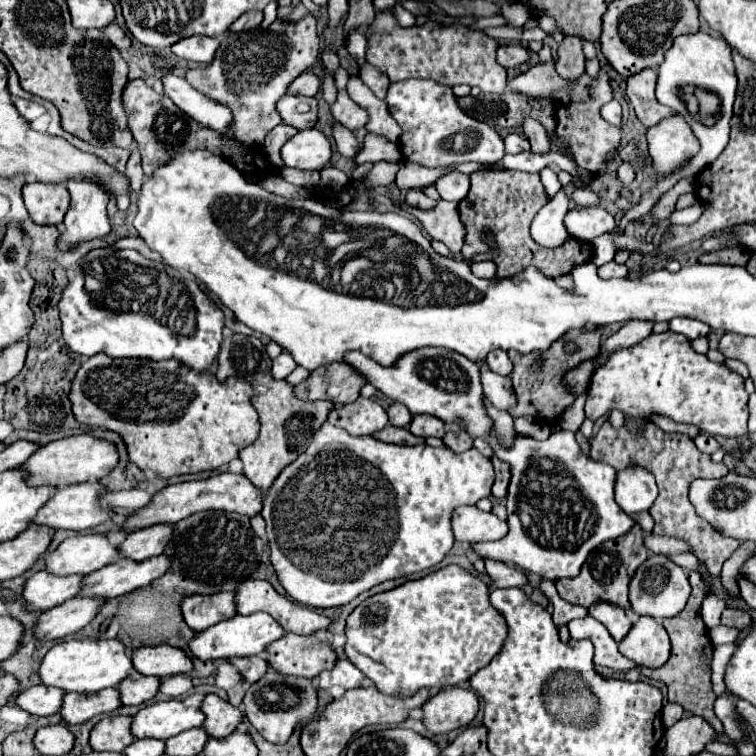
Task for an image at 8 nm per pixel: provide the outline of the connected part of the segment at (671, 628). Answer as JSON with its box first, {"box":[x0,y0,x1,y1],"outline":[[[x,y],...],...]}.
{"box":[642,573,724,733],"outline":[[[690,573],[690,585],[692,585],[692,595],[690,595],[684,611],[672,619],[662,621],[662,625],[668,631],[670,641],[672,641],[672,655],[670,655],[668,663],[664,663],[658,669],[644,667],[642,675],[650,677],[650,679],[664,681],[668,687],[668,701],[680,703],[692,715],[702,715],[706,721],[710,721],[714,725],[714,729],[718,733],[722,733],[724,731],[722,721],[714,715],[716,695],[712,691],[712,679],[710,679],[710,675],[712,675],[710,665],[712,665],[712,649],[714,647],[710,643],[708,629],[706,629],[702,615],[700,615],[700,605],[702,605],[702,599],[706,593],[706,585],[698,573]]]}

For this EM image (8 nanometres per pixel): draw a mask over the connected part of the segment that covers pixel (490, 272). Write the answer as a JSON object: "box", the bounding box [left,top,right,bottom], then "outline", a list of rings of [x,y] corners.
{"box":[472,261,496,277],"outline":[[[490,261],[472,263],[472,273],[476,277],[496,277],[496,265],[490,265]]]}

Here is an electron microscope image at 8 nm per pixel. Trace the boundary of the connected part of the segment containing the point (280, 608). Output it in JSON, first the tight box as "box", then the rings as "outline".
{"box":[236,579,332,635],"outline":[[[260,579],[246,581],[238,587],[238,591],[236,591],[236,611],[240,615],[252,615],[252,613],[258,613],[258,611],[270,613],[286,631],[292,631],[296,635],[312,635],[312,633],[316,633],[320,629],[328,629],[332,625],[330,617],[320,615],[314,609],[310,609],[306,605],[300,605],[300,603],[280,595],[268,581],[260,581]]]}

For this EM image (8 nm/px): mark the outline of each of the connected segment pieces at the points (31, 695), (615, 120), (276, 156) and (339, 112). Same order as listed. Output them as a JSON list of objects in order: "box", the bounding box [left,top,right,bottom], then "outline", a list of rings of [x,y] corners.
[{"box":[16,685,64,715],"outline":[[[34,685],[22,691],[16,697],[16,703],[32,715],[52,715],[52,713],[58,713],[58,707],[62,705],[62,697],[64,697],[64,691],[58,691],[58,687]]]},{"box":[601,99,622,127],"outline":[[[615,99],[608,102],[601,109],[601,115],[606,121],[620,127],[622,124],[622,107]]]},{"box":[262,123,296,169],"outline":[[[280,123],[278,127],[274,127],[274,129],[266,135],[266,141],[264,141],[262,149],[264,149],[264,153],[266,153],[266,157],[270,159],[272,165],[276,165],[276,167],[280,167],[280,169],[284,167],[282,157],[280,157],[280,149],[282,149],[282,145],[284,145],[294,133],[296,133],[294,127]]]},{"box":[332,91,368,131],"outline":[[[340,91],[340,97],[332,105],[332,115],[334,115],[334,121],[342,123],[350,131],[362,129],[368,123],[366,109],[364,107],[358,107],[358,103],[354,103],[350,99],[350,95],[346,95],[346,91]]]}]

